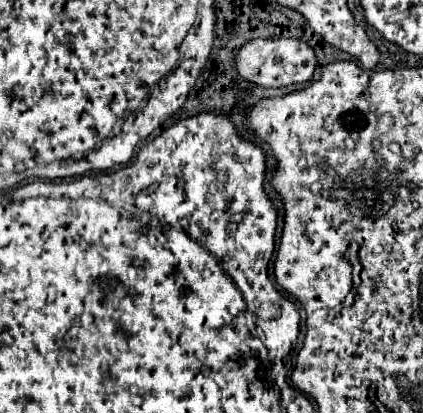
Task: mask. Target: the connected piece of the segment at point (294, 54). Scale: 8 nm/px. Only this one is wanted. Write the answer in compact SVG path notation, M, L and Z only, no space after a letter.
M277 38L277 40L251 40L247 42L237 58L235 58L239 74L265 88L279 88L279 86L289 86L289 84L305 84L313 78L313 72L317 68L317 56L313 48L295 38Z

